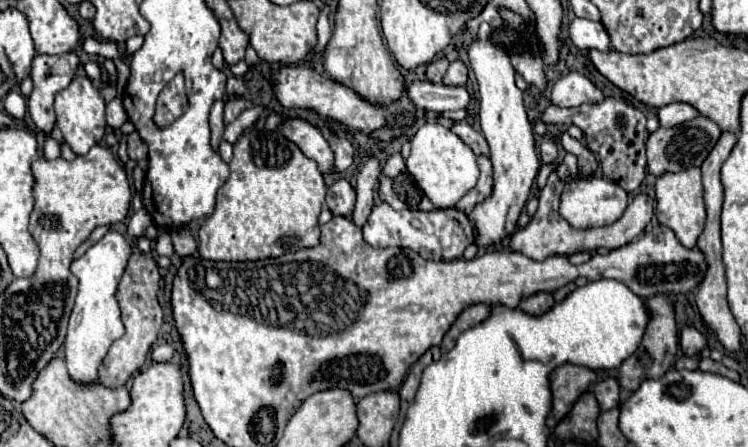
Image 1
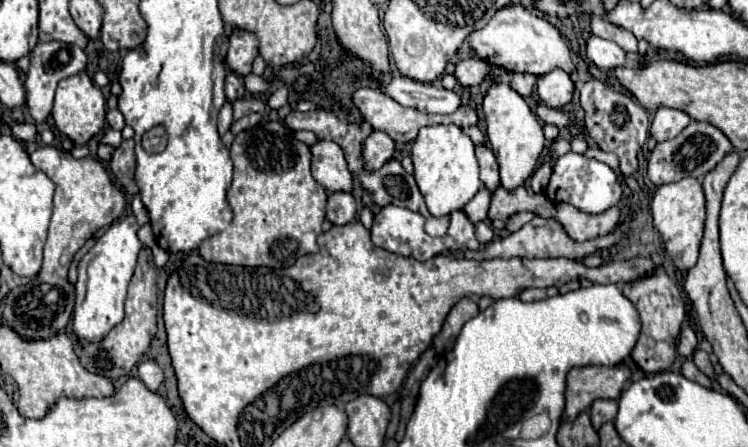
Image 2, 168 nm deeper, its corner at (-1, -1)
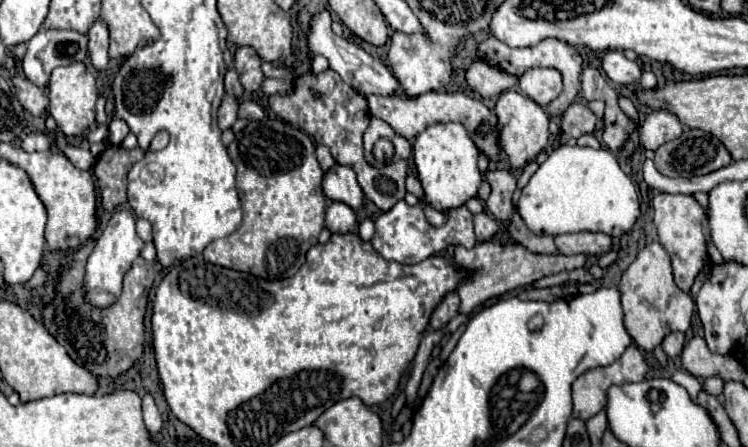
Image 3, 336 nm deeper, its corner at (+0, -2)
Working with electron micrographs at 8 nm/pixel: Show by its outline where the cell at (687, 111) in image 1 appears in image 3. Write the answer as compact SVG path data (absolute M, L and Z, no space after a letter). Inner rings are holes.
M654 110L640 124L640 142L648 150L658 150L662 144L678 138L682 134L680 120L668 110Z

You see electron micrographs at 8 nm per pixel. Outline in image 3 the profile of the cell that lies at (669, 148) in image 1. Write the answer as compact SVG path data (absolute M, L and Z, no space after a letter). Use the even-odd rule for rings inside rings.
M686 128L682 136L678 136L676 140L666 142L664 146L660 146L656 150L656 156L654 156L656 170L664 176L670 176L670 178L704 176L704 174L714 172L714 170L718 170L718 168L722 168L724 164L730 164L730 162L732 162L732 158L730 158L728 150L724 148L724 144L718 138L714 138L708 132L692 130L692 128Z

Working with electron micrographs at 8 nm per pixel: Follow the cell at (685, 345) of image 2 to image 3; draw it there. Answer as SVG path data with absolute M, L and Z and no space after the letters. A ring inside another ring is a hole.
M672 332L672 334L668 334L668 336L664 338L662 348L664 348L664 352L666 352L670 358L674 358L674 356L678 356L678 354L684 350L684 344L686 344L686 334L684 334L684 332Z

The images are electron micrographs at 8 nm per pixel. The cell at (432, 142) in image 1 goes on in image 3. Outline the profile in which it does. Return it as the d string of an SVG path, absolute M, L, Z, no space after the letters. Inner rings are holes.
M460 122L432 124L414 142L414 164L424 188L424 200L436 210L452 210L476 198L482 174L478 170L478 148Z

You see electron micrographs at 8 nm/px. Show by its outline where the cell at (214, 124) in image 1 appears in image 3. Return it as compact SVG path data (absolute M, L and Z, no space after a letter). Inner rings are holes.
M224 94L222 104L218 108L218 126L220 126L220 130L226 130L236 122L236 118L238 118L236 110L238 110L238 102L232 96Z

